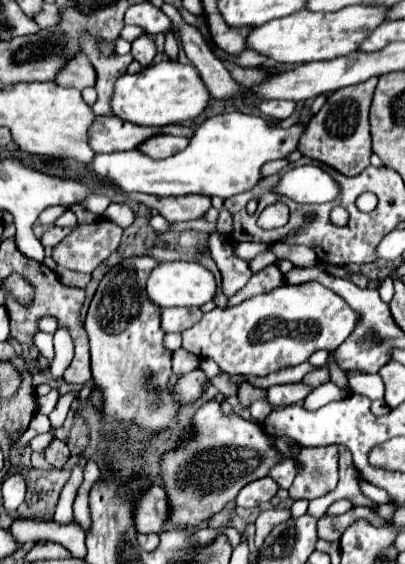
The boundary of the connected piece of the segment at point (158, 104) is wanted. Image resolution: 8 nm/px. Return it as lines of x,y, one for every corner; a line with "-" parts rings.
175,61
147,65
135,75
125,73
117,79
111,97
111,113
121,121
129,121
141,127
165,127
189,121
195,119
207,105
209,91
201,81
197,69
193,65
181,65

